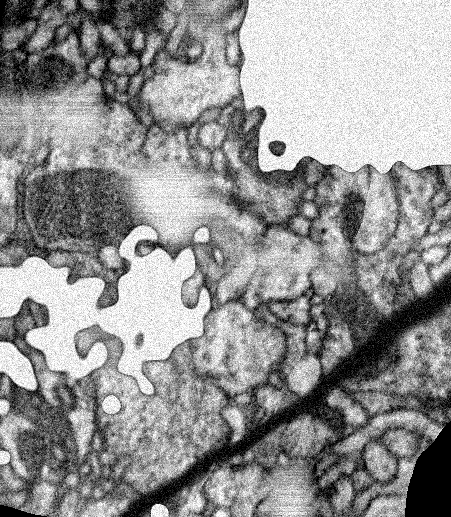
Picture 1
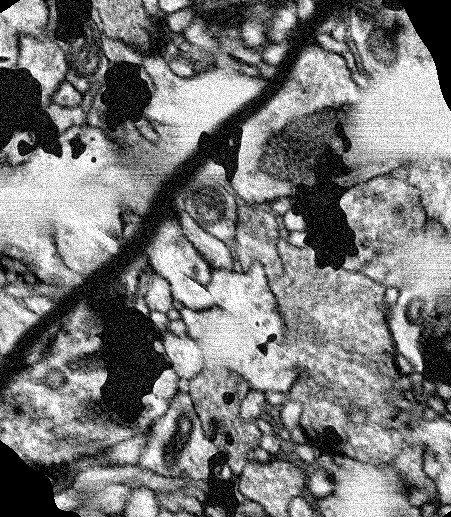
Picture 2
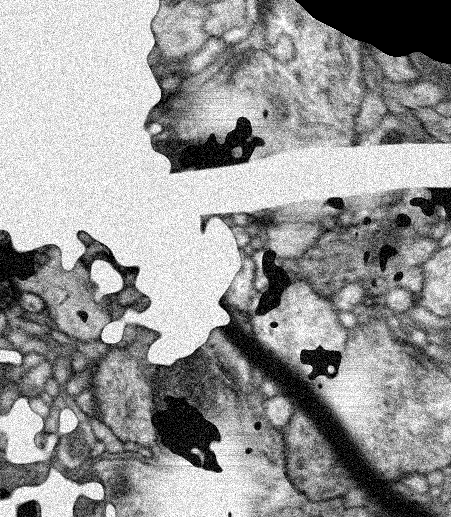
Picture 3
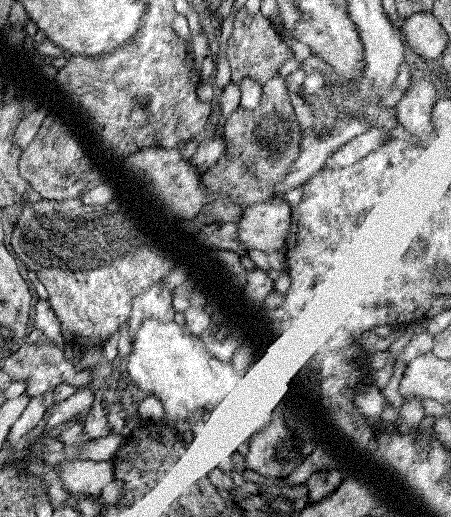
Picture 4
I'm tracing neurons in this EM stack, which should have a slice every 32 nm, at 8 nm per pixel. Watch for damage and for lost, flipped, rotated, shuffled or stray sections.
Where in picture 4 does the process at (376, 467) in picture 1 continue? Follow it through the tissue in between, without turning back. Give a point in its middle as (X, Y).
(416, 109)

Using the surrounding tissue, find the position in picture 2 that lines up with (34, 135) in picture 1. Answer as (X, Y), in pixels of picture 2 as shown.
(360, 59)

